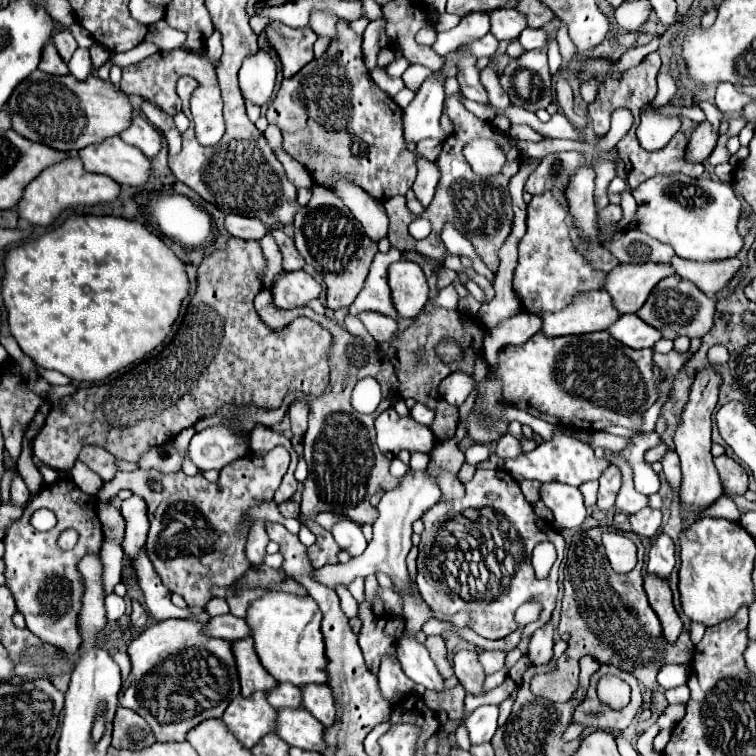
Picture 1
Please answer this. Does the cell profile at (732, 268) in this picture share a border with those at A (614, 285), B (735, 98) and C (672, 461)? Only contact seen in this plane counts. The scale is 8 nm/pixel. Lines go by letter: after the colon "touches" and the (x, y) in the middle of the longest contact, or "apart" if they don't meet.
A: touches (673, 267)
B: apart
C: apart

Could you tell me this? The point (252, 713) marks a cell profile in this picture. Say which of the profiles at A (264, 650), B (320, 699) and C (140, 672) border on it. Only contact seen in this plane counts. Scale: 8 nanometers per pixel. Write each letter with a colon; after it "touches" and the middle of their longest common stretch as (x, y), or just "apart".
A: apart
B: apart
C: touches (229, 704)

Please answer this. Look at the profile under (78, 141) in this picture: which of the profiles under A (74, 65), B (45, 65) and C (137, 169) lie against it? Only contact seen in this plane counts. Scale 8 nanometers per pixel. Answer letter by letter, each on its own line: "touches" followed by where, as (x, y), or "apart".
A: touches (78, 78)
B: touches (52, 74)
C: touches (99, 143)

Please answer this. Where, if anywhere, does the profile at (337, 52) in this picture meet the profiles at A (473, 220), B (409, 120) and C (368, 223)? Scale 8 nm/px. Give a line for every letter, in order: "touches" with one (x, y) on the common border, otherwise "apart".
A: touches (393, 196)
B: touches (402, 127)
C: touches (359, 186)

